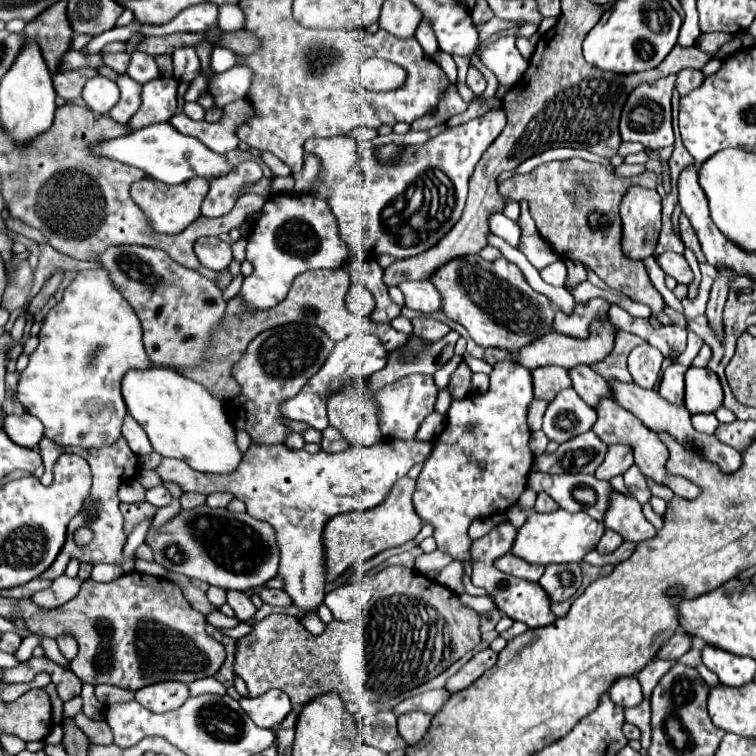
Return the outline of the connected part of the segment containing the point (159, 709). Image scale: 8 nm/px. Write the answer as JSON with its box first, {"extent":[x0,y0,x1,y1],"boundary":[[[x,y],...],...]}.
{"extent":[135,681,189,713],"boundary":[[[175,681],[153,683],[153,685],[147,685],[135,693],[135,699],[143,707],[151,709],[153,713],[165,713],[165,711],[177,709],[185,703],[187,697],[189,697],[187,685],[175,683]]]}

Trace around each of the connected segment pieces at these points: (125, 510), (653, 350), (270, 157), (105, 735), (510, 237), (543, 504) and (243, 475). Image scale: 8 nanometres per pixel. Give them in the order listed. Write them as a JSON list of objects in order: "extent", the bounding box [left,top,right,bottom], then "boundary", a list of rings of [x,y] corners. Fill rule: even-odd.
[{"extent":[121,501,157,533],"boundary":[[[141,501],[141,503],[131,503],[131,505],[121,503],[121,513],[123,513],[123,517],[125,517],[125,533],[131,533],[133,527],[135,527],[139,521],[143,521],[143,519],[147,519],[147,517],[153,517],[155,511],[157,511],[157,507],[153,507],[151,503],[145,503],[145,501]]]},{"extent":[629,343,663,389],"boundary":[[[641,343],[629,353],[629,373],[639,387],[653,389],[659,377],[659,369],[663,363],[663,355],[657,347],[649,343]]]},{"extent":[261,151,291,175],"boundary":[[[263,151],[263,153],[261,153],[261,159],[263,159],[263,163],[267,163],[267,165],[271,167],[271,171],[273,171],[275,175],[291,175],[289,167],[287,167],[281,159],[277,159],[273,153]]]},{"extent":[73,711,113,745],"boundary":[[[79,711],[73,717],[73,721],[89,737],[91,743],[95,743],[95,745],[111,745],[113,743],[113,733],[109,731],[109,725],[105,721],[91,721],[83,715],[83,711]]]},{"extent":[491,213,521,247],"boundary":[[[495,213],[491,217],[491,233],[501,237],[503,241],[507,241],[511,247],[519,247],[521,241],[521,227],[517,223],[513,223],[511,219],[507,219],[503,213]]]},{"extent":[535,493,559,513],"boundary":[[[539,493],[537,495],[537,503],[535,503],[535,511],[541,511],[541,513],[551,513],[551,511],[557,511],[559,505],[545,493]]]},{"extent":[157,439,433,613],"boundary":[[[383,439],[371,447],[349,447],[341,453],[325,453],[319,451],[315,455],[299,449],[289,449],[285,445],[251,445],[241,459],[241,465],[231,475],[209,475],[191,469],[185,461],[173,461],[163,458],[157,473],[165,481],[175,481],[183,491],[195,491],[203,495],[211,495],[215,491],[229,491],[237,499],[247,505],[247,513],[255,519],[267,521],[275,529],[277,545],[281,551],[281,567],[279,575],[283,577],[285,591],[291,595],[297,609],[303,613],[313,613],[323,603],[323,587],[325,587],[325,563],[323,563],[323,527],[333,515],[373,509],[385,501],[391,487],[397,479],[407,475],[407,471],[423,463],[433,451],[433,441],[399,441],[399,439]]]}]

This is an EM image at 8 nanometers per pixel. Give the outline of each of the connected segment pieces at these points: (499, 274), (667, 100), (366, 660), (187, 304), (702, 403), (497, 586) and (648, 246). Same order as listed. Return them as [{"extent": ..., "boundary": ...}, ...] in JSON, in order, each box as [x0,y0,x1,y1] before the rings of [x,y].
[{"extent":[431,255,555,355],"boundary":[[[479,255],[459,257],[437,269],[431,281],[443,295],[445,315],[461,323],[481,347],[499,347],[517,355],[521,347],[553,331],[555,309],[551,301],[545,295],[535,293],[525,281],[521,269],[505,257],[493,263]]]},{"extent":[621,75,675,149],"boundary":[[[675,75],[659,79],[655,83],[643,83],[629,95],[623,113],[621,113],[621,139],[623,141],[637,141],[643,147],[659,149],[673,145],[673,127],[671,127],[671,93],[675,87]]]},{"extent":[235,567,481,709],"boundary":[[[385,567],[383,571],[379,571],[379,573],[375,573],[375,575],[369,575],[369,577],[365,577],[365,579],[367,579],[367,589],[373,589],[373,591],[371,591],[371,601],[369,601],[367,609],[363,611],[363,615],[357,617],[355,621],[349,621],[349,623],[331,621],[331,623],[325,627],[323,635],[319,635],[319,637],[313,637],[313,635],[301,625],[299,619],[289,617],[289,615],[269,615],[267,619],[259,621],[259,623],[253,623],[253,633],[247,635],[247,637],[241,637],[241,639],[237,641],[237,653],[235,653],[235,673],[247,683],[247,689],[249,689],[249,693],[251,693],[251,697],[259,697],[261,693],[267,693],[269,689],[279,689],[279,691],[283,691],[283,693],[289,695],[289,699],[291,699],[291,703],[293,703],[293,709],[301,709],[303,705],[307,705],[307,703],[313,701],[315,697],[325,695],[325,693],[331,693],[331,691],[333,691],[333,693],[339,693],[343,701],[357,699],[357,697],[359,697],[357,693],[365,687],[365,689],[369,689],[373,695],[385,695],[385,699],[381,701],[381,703],[385,703],[385,701],[397,697],[399,693],[411,691],[411,689],[415,689],[415,687],[427,683],[429,679],[441,675],[447,667],[451,667],[451,665],[453,665],[457,659],[461,659],[467,651],[471,651],[475,645],[479,645],[479,641],[481,641],[481,633],[479,633],[479,613],[473,611],[471,607],[463,605],[463,603],[459,601],[459,597],[457,597],[451,589],[447,589],[447,587],[443,587],[443,585],[439,585],[439,583],[427,579],[427,577],[423,577],[423,575],[417,573],[415,569],[405,569],[405,567]]]},{"extent":[95,245,225,367],"boundary":[[[141,245],[109,247],[105,249],[105,253],[97,255],[95,261],[105,271],[109,271],[109,277],[113,277],[113,285],[137,313],[143,327],[143,345],[153,365],[197,367],[203,361],[203,351],[209,347],[211,331],[225,313],[223,291],[215,283],[211,283],[193,269],[185,269],[183,265],[173,261],[165,251],[153,247],[141,247]]]},{"extent":[683,367,723,413],"boundary":[[[689,367],[685,373],[683,407],[697,413],[715,413],[723,405],[723,389],[719,377],[709,369]]]},{"extent":[471,521,557,629],"boundary":[[[501,521],[499,525],[495,525],[485,537],[473,541],[473,563],[471,563],[471,581],[475,587],[483,587],[489,591],[489,595],[493,597],[493,601],[497,603],[499,611],[503,611],[505,615],[509,615],[513,621],[521,621],[525,625],[529,625],[531,629],[535,627],[545,627],[551,625],[557,617],[551,611],[551,599],[549,595],[541,589],[539,583],[531,583],[531,581],[521,581],[513,575],[505,575],[501,571],[497,571],[493,567],[493,561],[501,555],[505,555],[509,551],[509,547],[515,541],[515,533],[517,529],[509,523],[509,521]]]},{"extent":[621,187,661,261],"boundary":[[[631,187],[621,203],[623,253],[643,261],[651,257],[661,229],[661,197],[657,191]]]}]

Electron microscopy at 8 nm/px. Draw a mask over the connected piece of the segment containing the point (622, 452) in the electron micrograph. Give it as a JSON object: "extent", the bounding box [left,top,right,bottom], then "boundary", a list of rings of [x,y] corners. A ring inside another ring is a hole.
{"extent":[593,445,633,481],"boundary":[[[611,445],[607,451],[605,461],[599,465],[599,469],[593,473],[597,479],[611,481],[617,475],[623,475],[633,465],[633,451],[623,445]]]}

